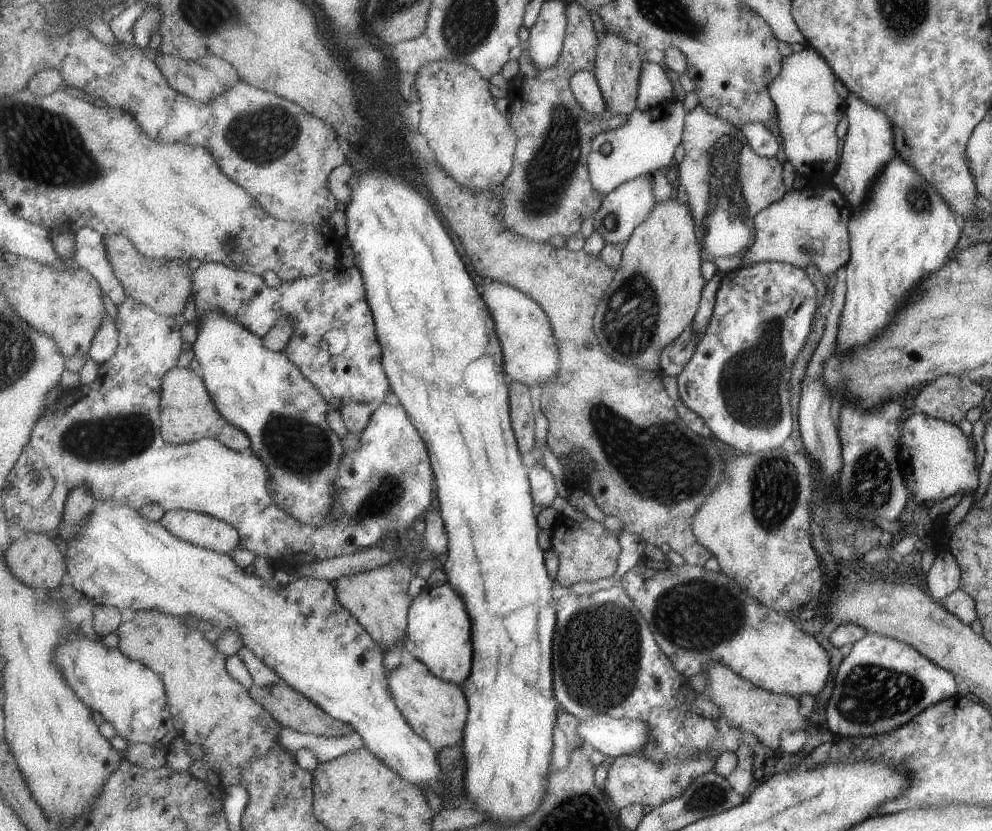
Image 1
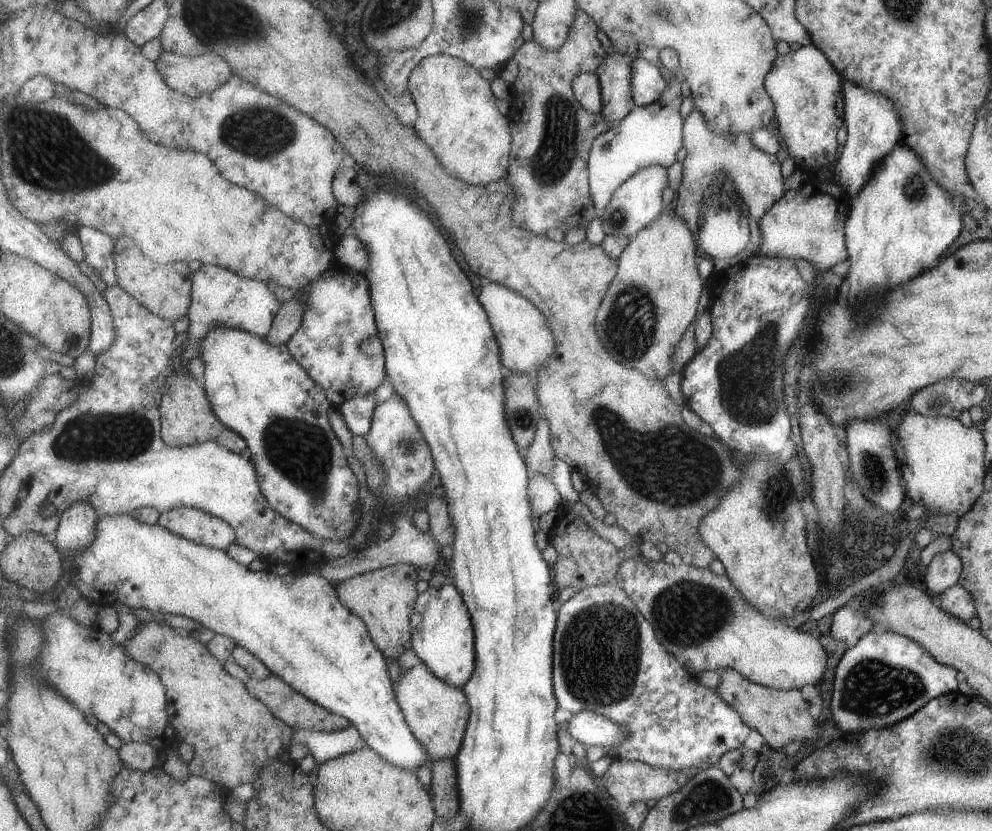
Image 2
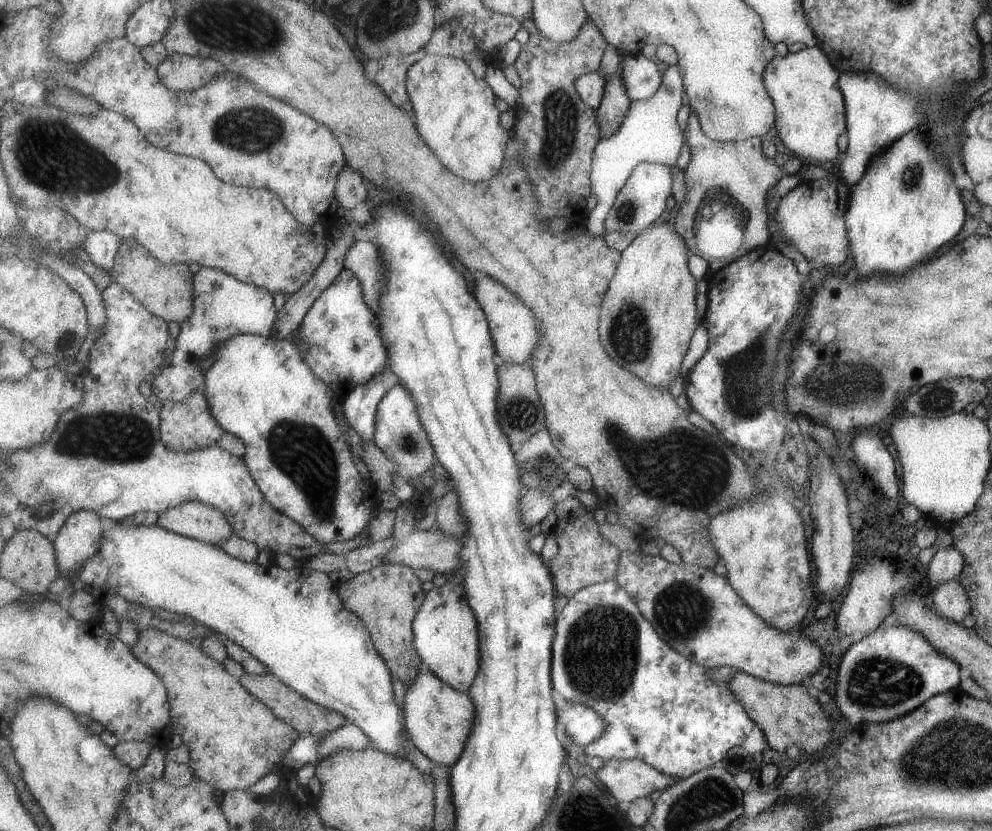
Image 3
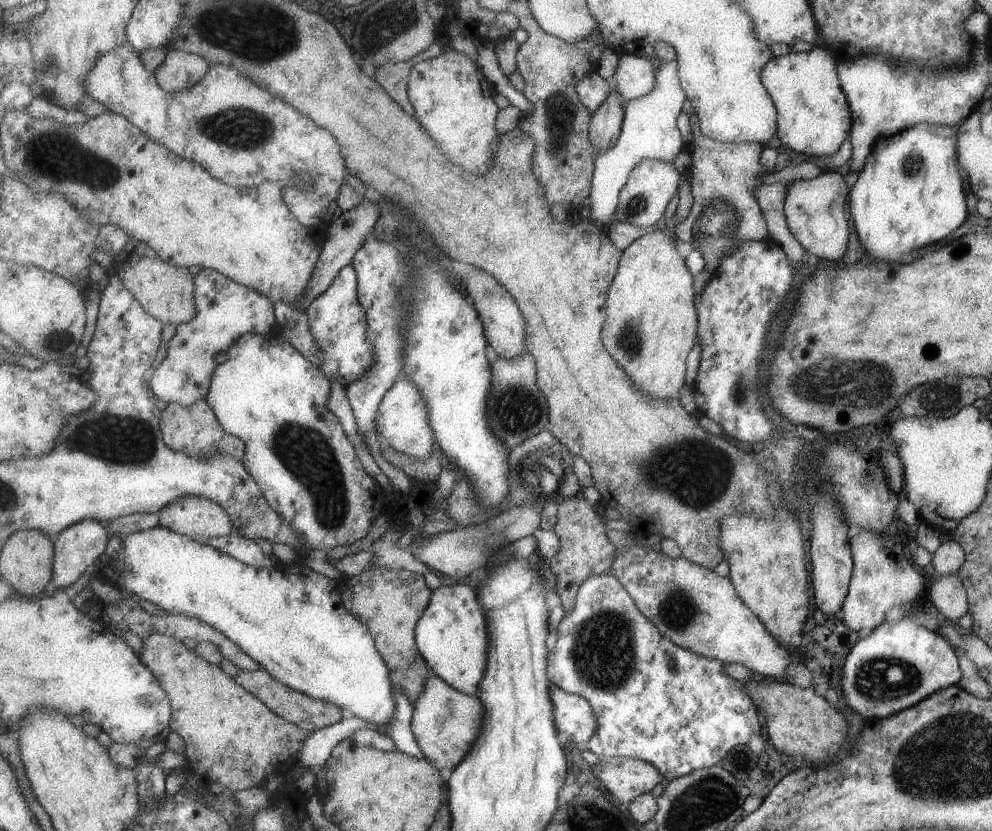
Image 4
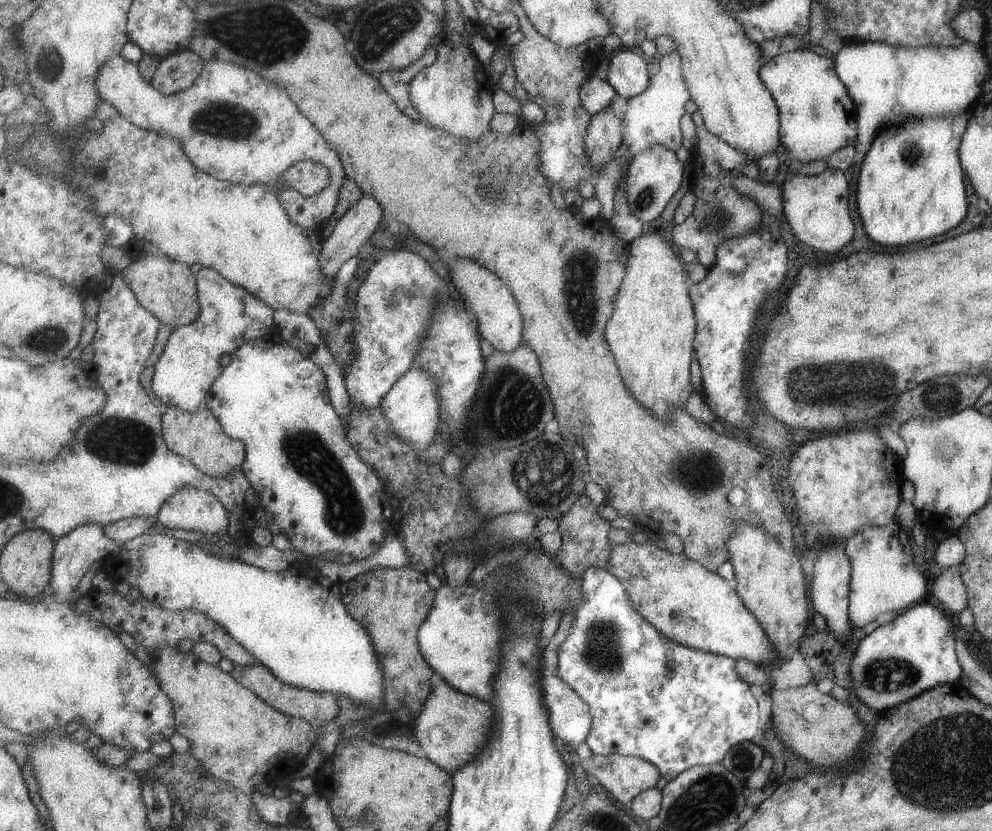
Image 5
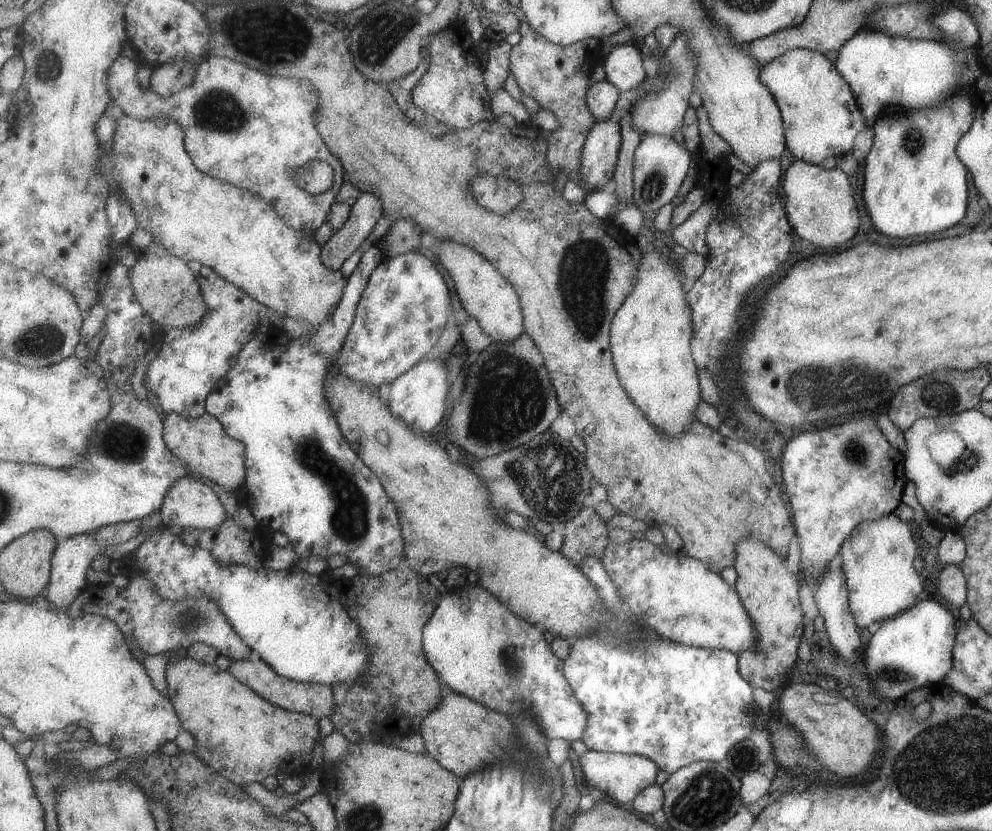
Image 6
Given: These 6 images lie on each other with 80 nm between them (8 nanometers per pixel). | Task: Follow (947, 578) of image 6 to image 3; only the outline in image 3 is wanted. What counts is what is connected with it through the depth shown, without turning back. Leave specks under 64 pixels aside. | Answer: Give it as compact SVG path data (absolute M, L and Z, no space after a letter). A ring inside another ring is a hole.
M957 578L933 588L931 600L938 614L950 621L960 623L969 614L969 600Z

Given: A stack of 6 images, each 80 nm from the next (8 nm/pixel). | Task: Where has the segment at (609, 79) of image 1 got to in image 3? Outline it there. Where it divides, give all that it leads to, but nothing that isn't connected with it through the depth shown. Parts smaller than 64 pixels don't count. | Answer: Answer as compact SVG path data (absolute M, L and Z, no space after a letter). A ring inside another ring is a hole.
M622 60L617 70L619 78L615 78L606 84L606 94L602 100L602 106L596 111L600 126L600 136L608 139L616 135L622 127L622 122L626 119L632 100L628 95L624 77L622 76Z

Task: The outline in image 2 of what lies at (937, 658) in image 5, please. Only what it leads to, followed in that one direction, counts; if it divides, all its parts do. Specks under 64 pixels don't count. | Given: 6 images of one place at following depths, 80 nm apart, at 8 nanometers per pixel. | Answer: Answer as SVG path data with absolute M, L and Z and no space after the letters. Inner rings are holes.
M889 630L879 636L866 632L859 639L851 642L851 646L836 664L829 703L831 720L845 733L890 727L891 724L913 715L928 700L939 694L946 695L955 688L957 688L955 669L951 665L937 662L917 641Z

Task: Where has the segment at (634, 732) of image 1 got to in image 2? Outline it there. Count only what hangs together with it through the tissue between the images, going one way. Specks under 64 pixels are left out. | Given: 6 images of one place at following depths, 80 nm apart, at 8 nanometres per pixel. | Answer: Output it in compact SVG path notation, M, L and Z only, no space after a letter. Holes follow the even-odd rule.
M581 711L572 715L568 732L586 747L605 745L613 748L627 738L627 728L614 720L593 711Z

